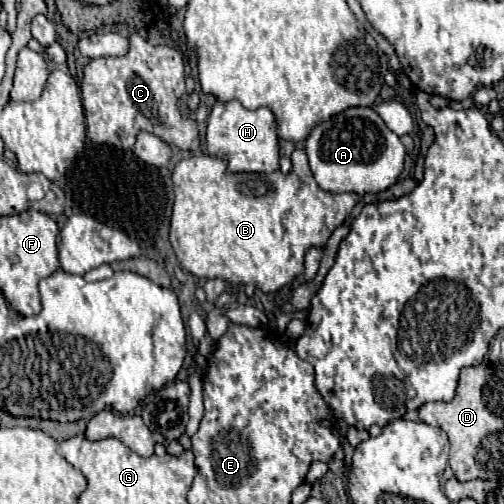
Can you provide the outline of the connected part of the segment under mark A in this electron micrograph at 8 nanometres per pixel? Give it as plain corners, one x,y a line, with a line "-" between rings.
348,108
328,122
318,124
308,140
306,154
312,174
322,190
328,192
356,192
378,194
390,188
404,168
404,144
384,124
384,120
372,108

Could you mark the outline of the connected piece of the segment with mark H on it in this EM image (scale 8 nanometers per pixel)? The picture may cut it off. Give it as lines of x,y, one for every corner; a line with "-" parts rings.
238,100
216,102
206,128
206,146
210,156
228,162
228,172
272,172
278,170
280,150
274,114
268,108
246,110

